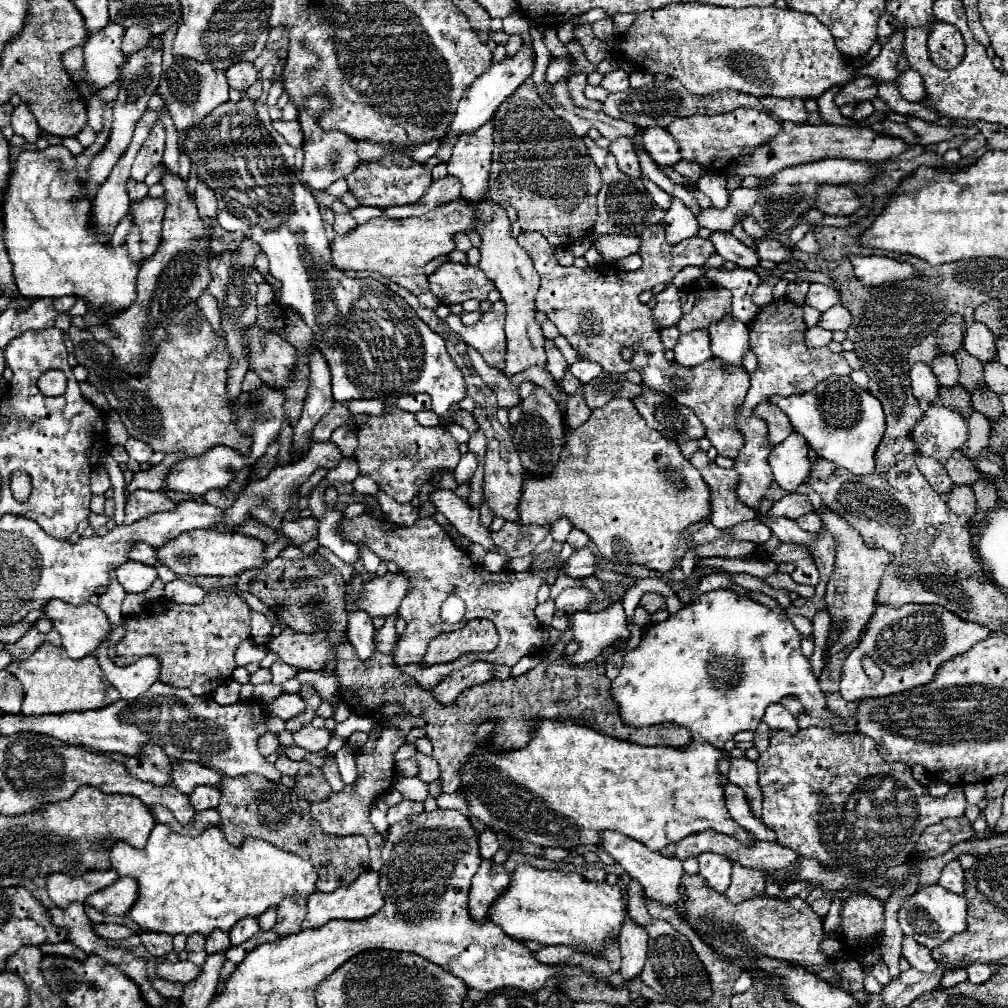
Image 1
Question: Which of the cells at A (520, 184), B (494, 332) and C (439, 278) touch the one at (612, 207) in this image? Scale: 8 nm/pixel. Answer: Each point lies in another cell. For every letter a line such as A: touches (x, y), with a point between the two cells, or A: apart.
A: touches (600, 181)
B: apart
C: apart

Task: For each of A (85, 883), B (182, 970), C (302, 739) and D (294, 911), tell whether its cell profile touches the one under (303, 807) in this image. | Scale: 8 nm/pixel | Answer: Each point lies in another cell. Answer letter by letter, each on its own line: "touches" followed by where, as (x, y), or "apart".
A: apart
B: apart
C: apart
D: apart

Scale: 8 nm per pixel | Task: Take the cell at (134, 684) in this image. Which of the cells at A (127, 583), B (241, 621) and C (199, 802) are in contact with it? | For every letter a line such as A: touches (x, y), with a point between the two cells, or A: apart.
A: apart
B: touches (157, 661)
C: apart

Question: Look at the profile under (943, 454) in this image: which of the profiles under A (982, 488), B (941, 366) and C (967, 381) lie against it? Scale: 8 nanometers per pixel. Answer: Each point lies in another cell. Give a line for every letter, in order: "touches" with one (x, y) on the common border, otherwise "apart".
A: apart
B: apart
C: apart

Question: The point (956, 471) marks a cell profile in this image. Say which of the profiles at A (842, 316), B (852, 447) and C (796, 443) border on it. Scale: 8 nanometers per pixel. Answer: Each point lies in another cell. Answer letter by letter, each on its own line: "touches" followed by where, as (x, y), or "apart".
A: apart
B: apart
C: apart

